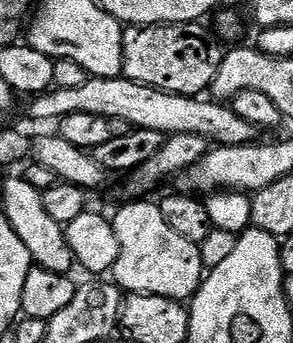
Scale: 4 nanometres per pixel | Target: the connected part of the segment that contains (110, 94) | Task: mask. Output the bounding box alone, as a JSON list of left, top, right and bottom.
[31,76,258,148]

